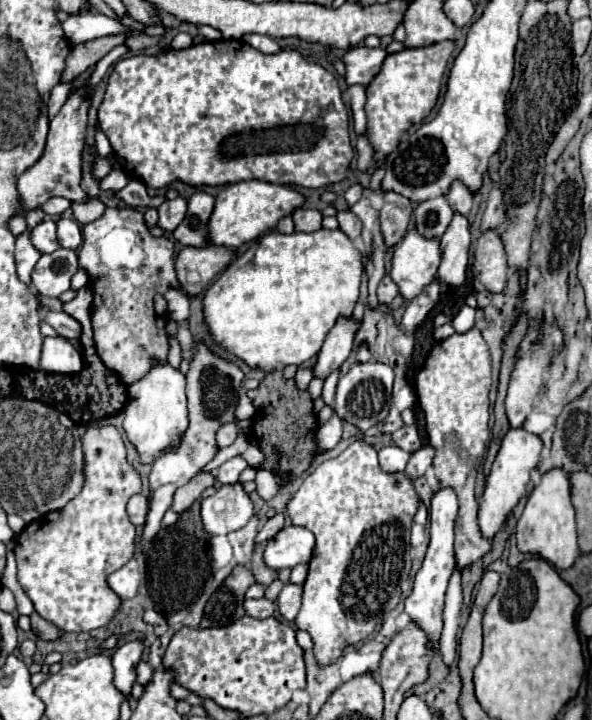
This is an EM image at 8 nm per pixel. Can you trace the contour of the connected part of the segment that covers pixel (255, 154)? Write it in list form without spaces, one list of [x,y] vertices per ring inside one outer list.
[[[220,40],[220,42],[202,42],[186,50],[168,50],[156,56],[130,56],[116,62],[114,72],[110,74],[104,102],[98,110],[98,120],[102,132],[108,136],[114,152],[124,160],[124,170],[132,178],[144,180],[150,188],[166,188],[174,180],[182,180],[190,186],[224,186],[240,180],[264,180],[272,184],[298,184],[306,188],[322,188],[346,178],[346,170],[352,160],[352,146],[348,136],[348,110],[342,102],[342,92],[336,78],[324,70],[320,64],[306,60],[296,50],[282,50],[278,54],[262,54],[242,40]]]

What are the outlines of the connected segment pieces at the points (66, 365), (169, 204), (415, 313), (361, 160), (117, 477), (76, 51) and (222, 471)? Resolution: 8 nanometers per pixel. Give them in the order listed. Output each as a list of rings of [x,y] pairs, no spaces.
[[[44,338],[40,370],[52,374],[78,374],[82,366],[82,356],[66,342],[66,338]]]
[[[174,198],[174,200],[166,200],[160,208],[158,208],[158,226],[166,232],[172,232],[186,216],[186,200],[184,198]]]
[[[434,278],[434,282],[430,286],[426,286],[426,290],[422,290],[422,294],[418,294],[406,308],[406,314],[402,318],[402,326],[412,334],[416,330],[416,326],[426,318],[426,314],[434,308],[434,304],[438,302],[440,294],[442,294],[444,286],[438,278]]]
[[[360,136],[360,138],[358,138],[356,150],[358,150],[358,164],[356,164],[356,168],[358,168],[360,172],[364,172],[364,170],[372,164],[372,160],[374,160],[374,150],[372,150],[372,146],[368,144],[368,138],[366,138],[366,136]]]
[[[92,424],[82,436],[86,454],[86,486],[62,510],[28,524],[18,536],[18,582],[32,600],[36,612],[64,632],[88,632],[106,626],[118,612],[120,598],[108,588],[106,578],[122,568],[136,552],[136,528],[126,516],[126,502],[138,494],[142,484],[138,472],[126,462],[126,446],[114,426]]]
[[[120,34],[120,36],[108,36],[108,38],[104,36],[104,38],[76,44],[66,58],[66,68],[64,68],[60,80],[62,82],[74,80],[82,72],[86,72],[90,66],[94,66],[102,56],[106,56],[114,46],[124,44],[124,42],[126,42],[126,36]]]
[[[234,456],[234,458],[226,460],[226,462],[218,468],[216,480],[218,480],[220,484],[234,484],[234,482],[238,482],[238,476],[240,476],[246,468],[248,468],[246,460],[244,460],[242,456]]]

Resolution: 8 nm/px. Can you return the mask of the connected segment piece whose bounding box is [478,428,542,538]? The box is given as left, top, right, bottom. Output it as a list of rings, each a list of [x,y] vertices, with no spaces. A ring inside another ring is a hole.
[[[516,428],[504,436],[500,450],[498,450],[498,456],[492,464],[490,476],[486,478],[484,496],[482,496],[482,504],[478,510],[478,524],[480,524],[484,538],[492,538],[500,530],[500,526],[506,522],[508,512],[526,494],[526,484],[530,482],[530,472],[540,464],[540,450],[542,450],[540,436],[536,436],[528,430]]]

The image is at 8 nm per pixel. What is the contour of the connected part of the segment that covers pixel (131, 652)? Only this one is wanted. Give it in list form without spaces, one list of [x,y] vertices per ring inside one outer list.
[[[132,640],[124,642],[116,652],[112,654],[112,666],[114,666],[114,686],[124,694],[130,696],[130,690],[136,682],[136,664],[142,656],[142,642]]]

